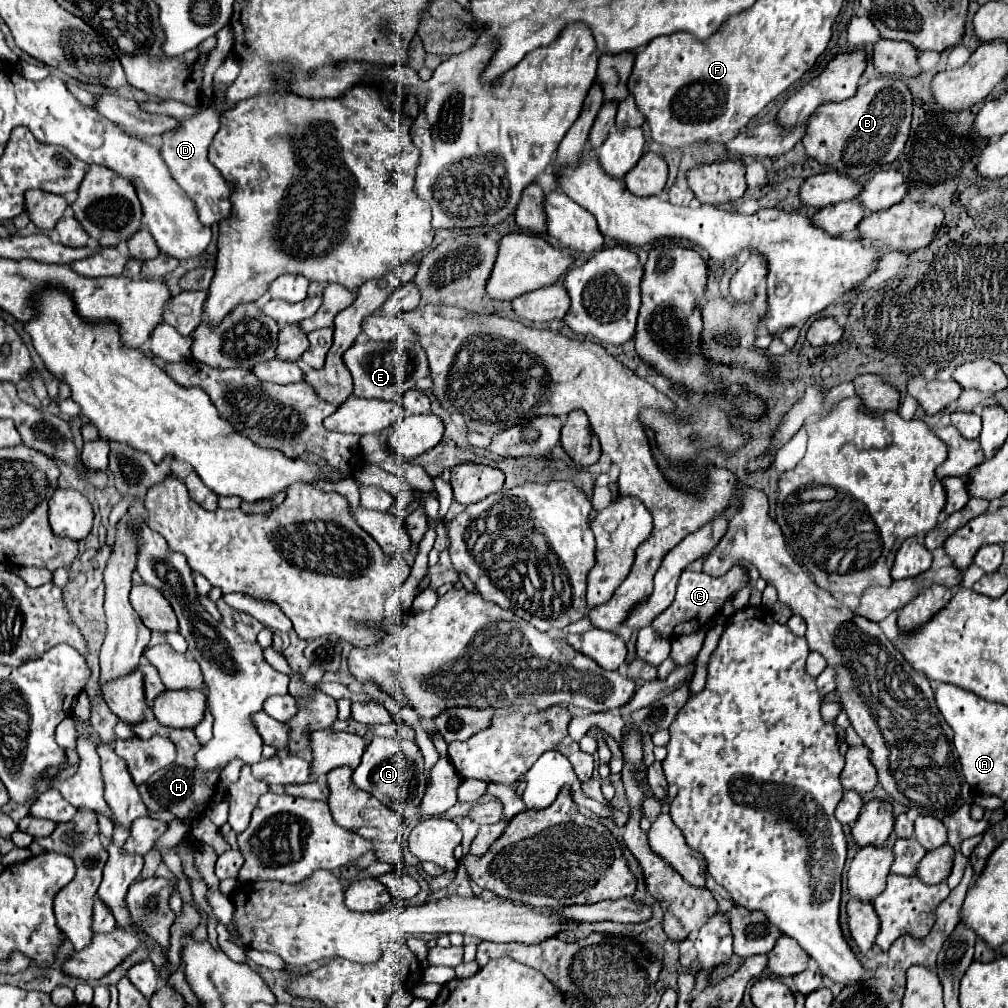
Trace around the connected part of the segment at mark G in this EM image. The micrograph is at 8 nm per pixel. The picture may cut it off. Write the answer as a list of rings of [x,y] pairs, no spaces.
[[[374,736],[364,752],[360,766],[354,770],[352,780],[356,782],[358,788],[370,792],[372,796],[382,800],[392,810],[414,808],[420,804],[424,788],[426,788],[422,752],[414,740]]]

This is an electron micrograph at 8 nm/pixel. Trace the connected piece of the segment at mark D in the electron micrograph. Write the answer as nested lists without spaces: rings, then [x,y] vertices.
[[[204,108],[200,114],[188,116],[180,120],[180,130],[162,134],[162,158],[166,166],[170,168],[172,178],[178,182],[178,186],[188,194],[188,198],[196,204],[198,216],[204,224],[212,226],[218,224],[220,220],[228,218],[230,214],[230,186],[224,182],[220,172],[208,162],[208,146],[218,132],[218,120],[220,116],[212,108]]]

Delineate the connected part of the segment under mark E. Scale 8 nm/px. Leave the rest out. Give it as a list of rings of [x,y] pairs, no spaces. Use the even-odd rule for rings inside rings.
[[[358,340],[350,350],[344,352],[344,362],[354,378],[354,396],[356,398],[378,398],[378,400],[396,400],[408,388],[416,384],[418,378],[430,374],[426,352],[420,344],[410,342],[374,342],[374,340]]]

